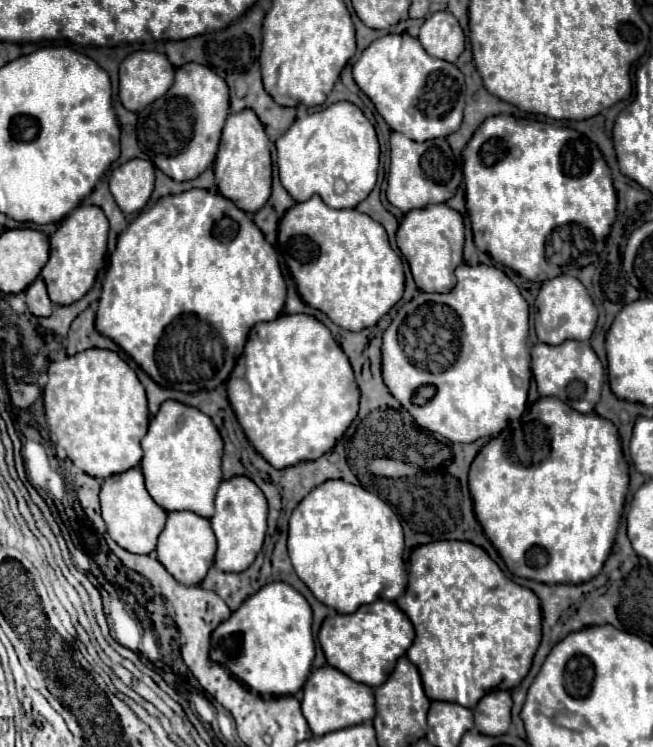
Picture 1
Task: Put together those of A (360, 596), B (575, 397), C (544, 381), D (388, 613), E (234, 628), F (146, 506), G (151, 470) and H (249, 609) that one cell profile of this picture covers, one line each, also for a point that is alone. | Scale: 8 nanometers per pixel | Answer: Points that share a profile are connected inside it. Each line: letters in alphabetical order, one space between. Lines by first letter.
A
B C
D
E H
F
G

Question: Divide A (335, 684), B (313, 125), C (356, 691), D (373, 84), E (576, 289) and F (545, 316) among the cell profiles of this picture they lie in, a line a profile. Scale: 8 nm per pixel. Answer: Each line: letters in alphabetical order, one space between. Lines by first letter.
A C
B
D
E F

